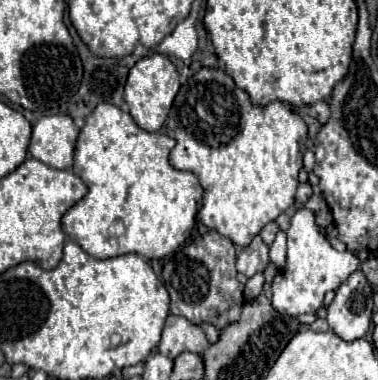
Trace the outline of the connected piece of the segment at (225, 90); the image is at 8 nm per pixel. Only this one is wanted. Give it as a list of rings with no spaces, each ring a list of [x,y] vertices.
[[[202,68],[180,88],[166,120],[166,132],[176,140],[170,152],[170,164],[178,170],[194,172],[204,188],[202,208],[198,212],[200,222],[230,238],[236,246],[248,246],[270,220],[276,220],[294,206],[298,172],[302,168],[302,156],[308,150],[308,128],[282,102],[276,100],[262,108],[254,106],[248,94],[222,68]]]

